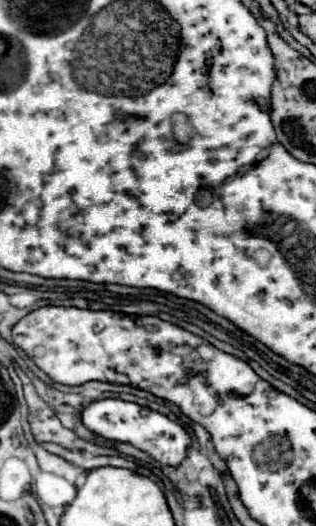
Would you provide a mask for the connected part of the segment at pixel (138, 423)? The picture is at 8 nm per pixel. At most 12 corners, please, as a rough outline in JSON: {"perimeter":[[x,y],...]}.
{"perimeter":[[93,401],[81,421],[161,465],[179,465],[191,437],[157,411]]}

